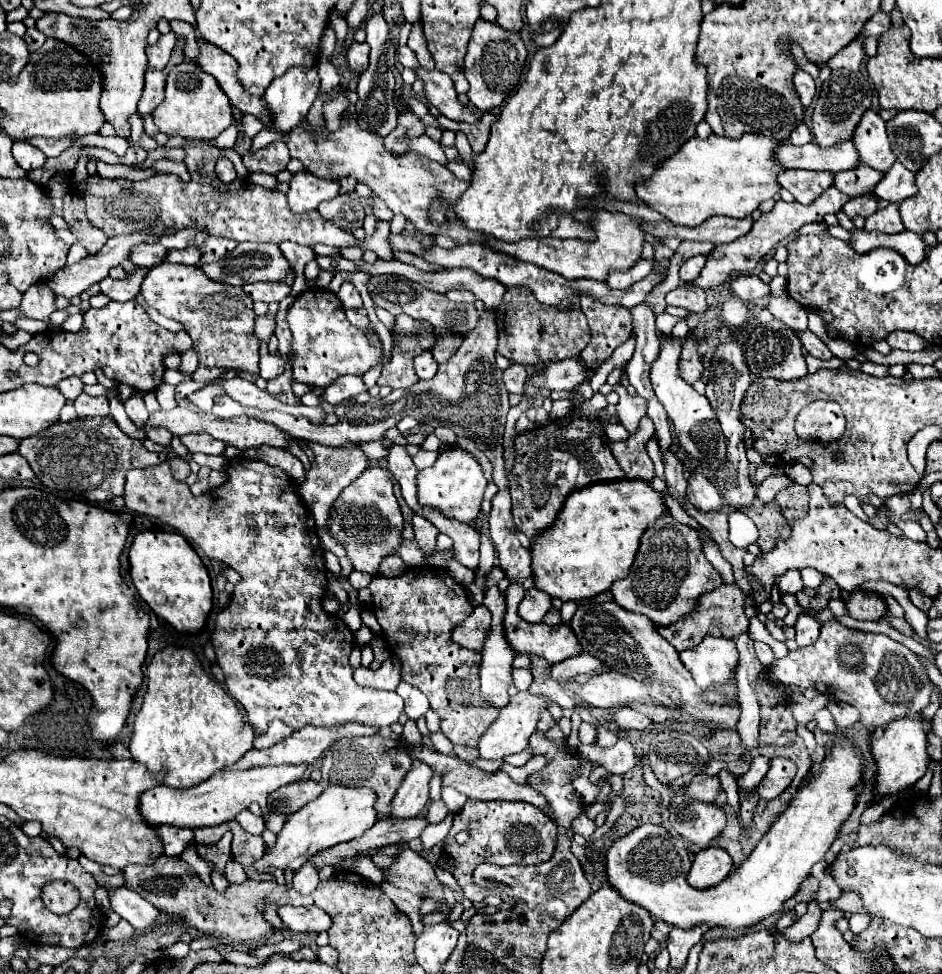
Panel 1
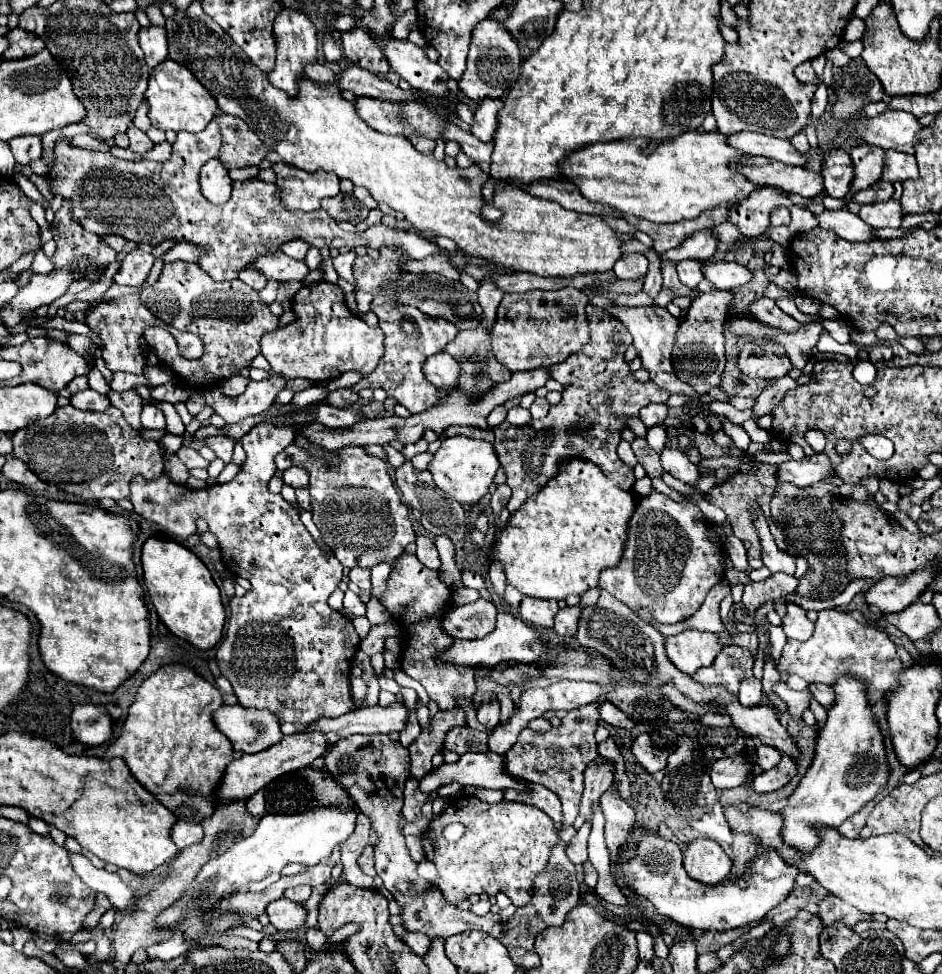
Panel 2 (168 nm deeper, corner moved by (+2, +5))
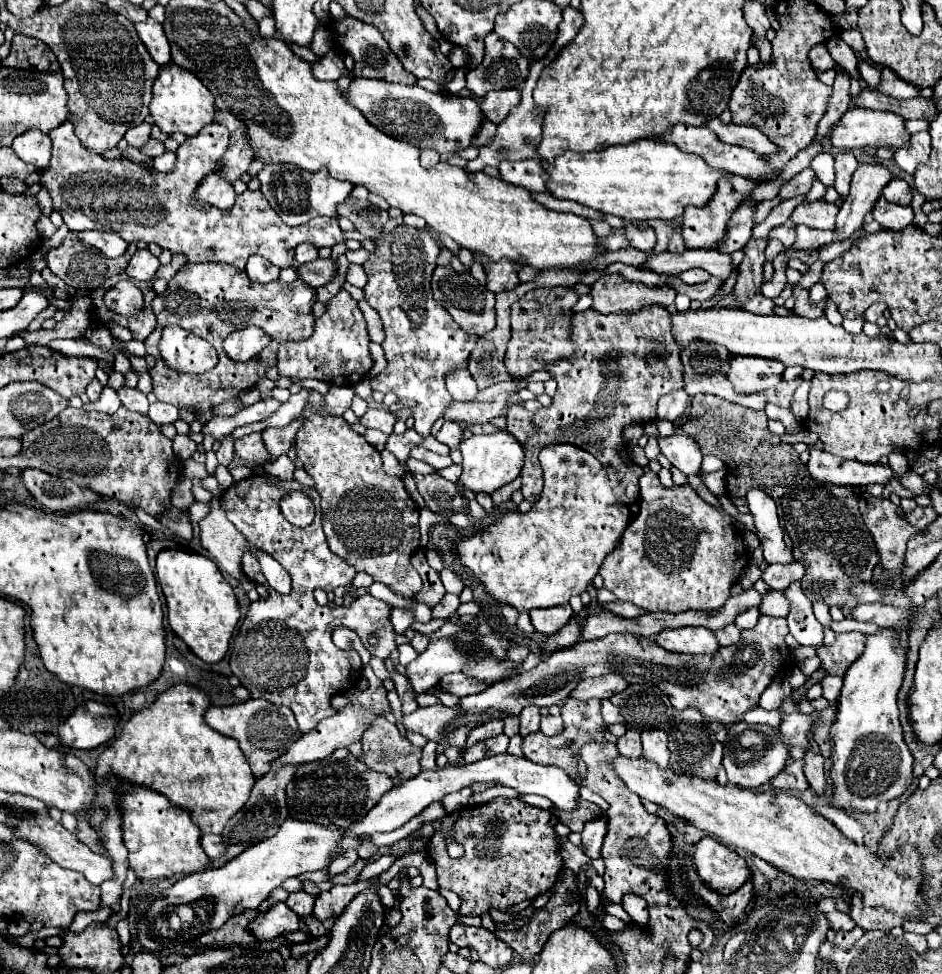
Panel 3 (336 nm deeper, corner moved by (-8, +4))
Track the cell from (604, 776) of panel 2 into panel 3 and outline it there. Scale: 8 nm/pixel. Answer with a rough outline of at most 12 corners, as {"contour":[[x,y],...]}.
{"contour":[[607,817],[589,821],[581,847],[589,859],[601,857]]}

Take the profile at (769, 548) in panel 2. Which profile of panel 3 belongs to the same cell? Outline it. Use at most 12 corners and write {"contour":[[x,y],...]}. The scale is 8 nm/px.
{"contour":[[761,489],[747,505],[767,563],[795,561],[775,501]]}

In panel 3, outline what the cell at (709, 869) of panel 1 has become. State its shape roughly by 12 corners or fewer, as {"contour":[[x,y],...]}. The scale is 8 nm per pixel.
{"contour":[[711,837],[695,843],[701,881],[721,895],[751,881],[747,861]]}

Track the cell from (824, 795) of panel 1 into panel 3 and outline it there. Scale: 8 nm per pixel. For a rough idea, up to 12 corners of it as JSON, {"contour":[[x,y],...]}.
{"contour":[[897,629],[843,677],[833,807],[873,813],[911,785]]}

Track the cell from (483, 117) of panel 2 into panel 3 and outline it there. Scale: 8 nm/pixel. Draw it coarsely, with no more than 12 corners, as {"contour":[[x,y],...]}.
{"contour":[[517,89],[491,91],[481,101],[487,119],[499,125],[519,105]]}

